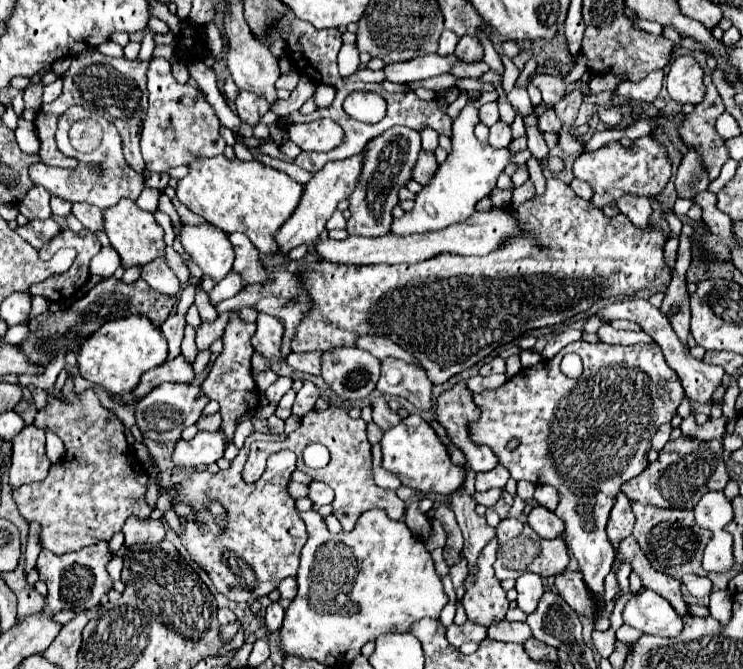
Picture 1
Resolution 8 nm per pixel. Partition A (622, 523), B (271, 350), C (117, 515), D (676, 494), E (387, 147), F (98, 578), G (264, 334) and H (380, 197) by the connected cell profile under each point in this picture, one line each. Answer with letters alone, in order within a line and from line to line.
A
B G
C
D
E H
F

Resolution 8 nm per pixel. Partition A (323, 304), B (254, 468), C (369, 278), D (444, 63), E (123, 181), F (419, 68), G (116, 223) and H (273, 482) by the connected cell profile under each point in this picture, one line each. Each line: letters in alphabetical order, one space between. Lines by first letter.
A C
B
D F
E
G
H

